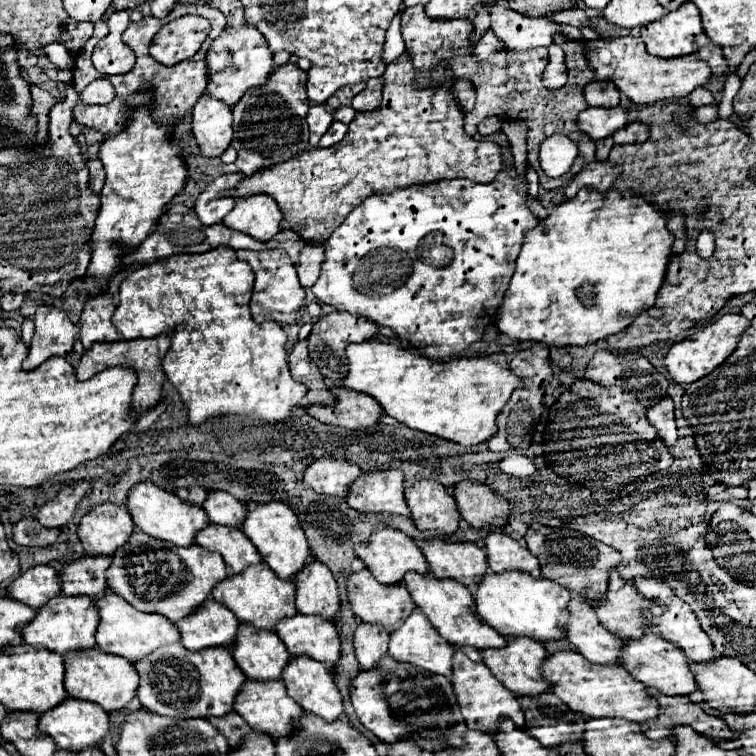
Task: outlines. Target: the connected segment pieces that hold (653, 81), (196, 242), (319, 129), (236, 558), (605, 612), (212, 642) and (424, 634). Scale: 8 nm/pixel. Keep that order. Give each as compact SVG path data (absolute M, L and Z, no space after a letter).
M619 37L619 39L597 39L597 41L587 41L587 61L595 71L595 79L611 79L621 93L625 93L633 103L637 105L651 105L655 101L663 99L681 99L687 97L693 89L703 87L711 81L711 67L707 61L699 59L697 55L683 55L679 59L659 59L647 53L645 43L641 37Z
M173 205L169 207L161 217L159 217L159 223L157 223L157 229L137 247L137 249L131 249L131 251L123 251L121 253L121 265L131 265L131 263L151 263L151 261L157 261L161 257L169 257L173 253L203 253L207 249L215 249L219 245L231 245L233 249L275 249L275 247L281 247L289 253L289 257L297 263L299 259L299 251L303 249L305 241L295 233L295 231L279 231L271 241L267 243L259 243L255 239L251 239L249 235L245 233L239 233L239 231L233 231L229 227L225 227L223 223L215 223L211 227L205 227L193 209L185 207L185 205Z
M313 105L307 113L307 125L309 125L309 143L317 147L319 139L325 135L329 125L333 123L333 115L323 105Z
M209 523L207 529L195 535L195 543L209 551L219 551L231 573L241 573L245 567L263 561L253 543L237 527Z
M611 571L607 593L601 601L585 599L599 617L599 623L607 627L607 631L613 631L621 639L639 639L645 629L651 627L647 623L647 617L643 615L643 609L651 609L653 615L659 615L659 605L653 601L647 603L639 593L635 593L635 587L631 581L625 581L617 571Z
M207 599L199 609L187 615L187 619L175 623L175 627L181 633L181 643L189 651L201 651L207 647L231 647L239 621L223 603Z
M415 609L401 623L401 627L391 633L391 641L389 641L389 655L391 657L395 657L399 661L405 661L405 663L411 663L411 665L417 665L417 667L423 667L423 669L427 669L431 673L437 673L437 675L445 675L445 677L451 675L451 659L453 659L453 653L455 653L455 647L451 643L447 643L435 631L435 627L431 627L429 619L419 609Z

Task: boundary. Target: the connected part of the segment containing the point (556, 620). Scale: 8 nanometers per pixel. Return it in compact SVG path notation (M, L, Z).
M507 569L503 573L487 573L471 587L479 615L503 637L531 637L535 641L555 641L563 637L561 621L567 617L569 591L545 577L531 577L525 571Z

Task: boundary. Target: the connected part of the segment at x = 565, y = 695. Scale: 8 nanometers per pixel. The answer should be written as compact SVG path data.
M555 651L549 653L543 663L543 677L551 683L553 693L567 705L571 711L599 719L599 717L623 717L629 721L651 721L659 713L659 703L653 699L641 683L635 683L623 667L617 665L597 665L577 651Z

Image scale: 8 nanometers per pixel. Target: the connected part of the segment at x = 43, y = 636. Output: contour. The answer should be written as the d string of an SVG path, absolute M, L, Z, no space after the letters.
M57 595L55 599L49 599L43 607L39 607L33 621L23 623L23 627L19 627L19 633L27 645L45 647L53 653L65 655L65 653L71 653L77 649L95 647L95 631L97 631L97 623L99 623L97 619L99 619L99 611L93 607L93 599Z

